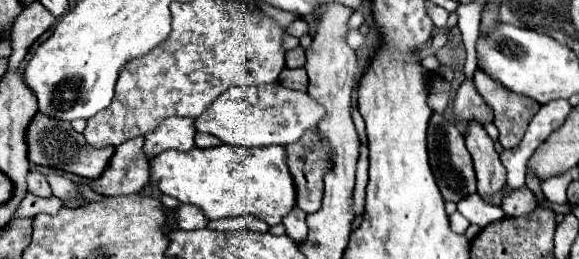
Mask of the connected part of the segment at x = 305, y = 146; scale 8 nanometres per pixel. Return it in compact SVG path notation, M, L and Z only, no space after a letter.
M319 129L307 131L299 143L291 143L285 147L287 165L295 179L297 191L297 207L305 213L315 213L321 207L323 199L323 175L327 173L327 151L323 151L323 143L319 143Z

